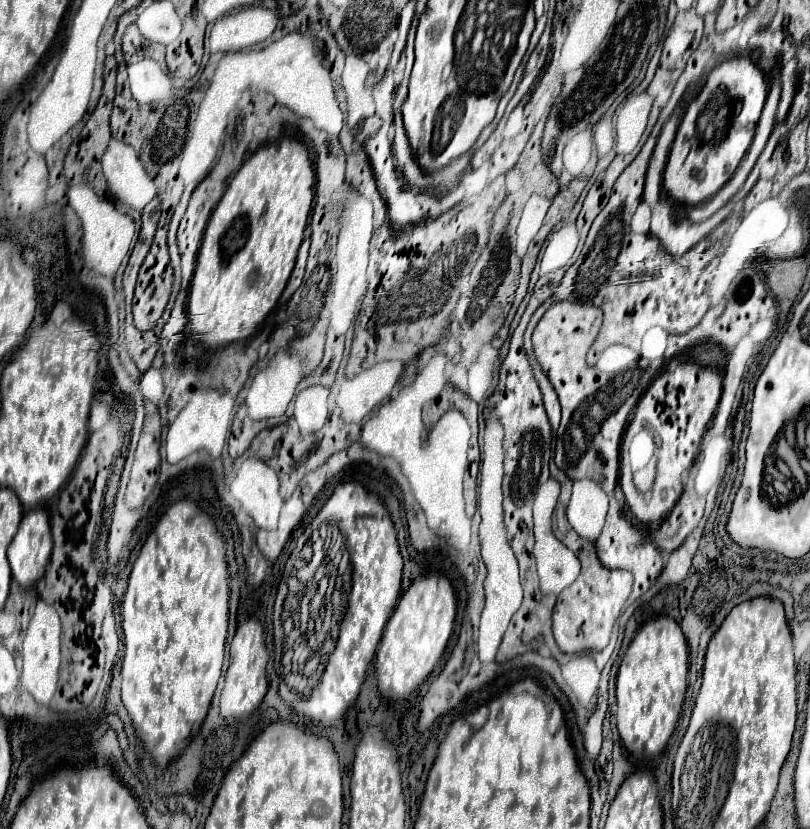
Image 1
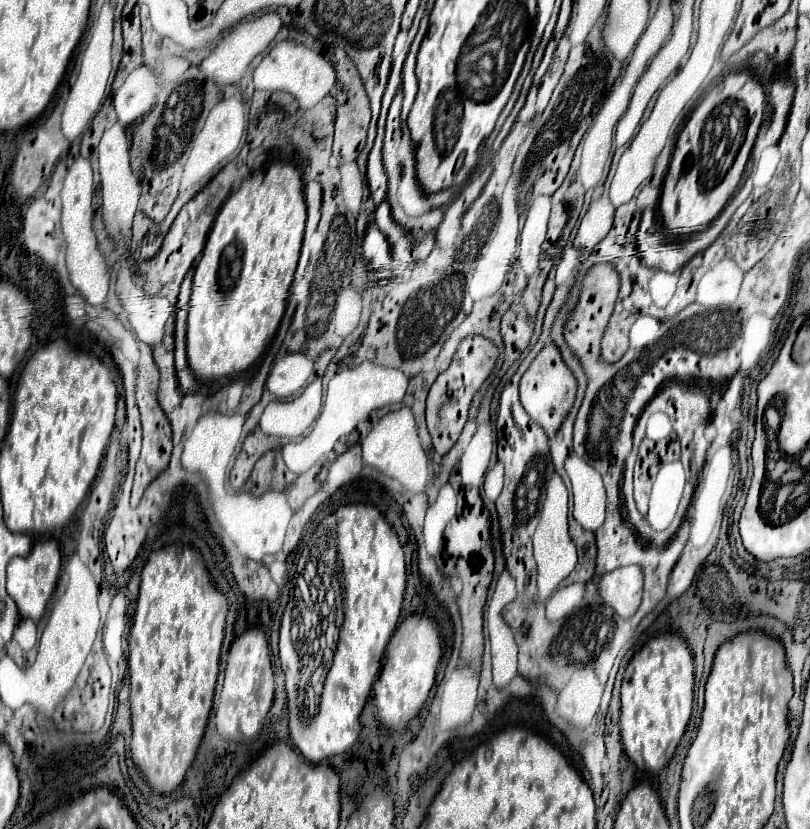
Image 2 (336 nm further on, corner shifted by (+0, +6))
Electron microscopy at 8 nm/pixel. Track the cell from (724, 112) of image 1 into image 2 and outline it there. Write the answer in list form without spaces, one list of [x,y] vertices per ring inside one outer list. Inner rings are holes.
[[[741,71],[741,73],[731,73],[731,75],[727,75],[727,77],[723,79],[721,93],[715,93],[715,97],[705,97],[705,99],[701,101],[701,105],[699,105],[699,111],[693,109],[691,117],[687,119],[683,131],[681,131],[679,137],[677,137],[677,145],[675,145],[675,151],[673,151],[673,157],[671,157],[671,165],[669,165],[669,171],[667,171],[667,177],[665,177],[665,183],[663,183],[663,191],[661,191],[661,201],[659,201],[659,211],[661,211],[663,223],[665,223],[665,227],[667,227],[669,231],[675,231],[675,235],[689,235],[689,233],[703,231],[703,229],[721,213],[721,209],[725,207],[725,203],[727,203],[729,197],[733,195],[733,191],[735,191],[735,187],[737,187],[737,183],[739,183],[739,179],[741,179],[741,175],[743,175],[743,169],[745,169],[745,163],[747,163],[747,159],[749,159],[753,141],[755,141],[757,131],[759,131],[759,125],[761,125],[761,121],[763,121],[763,101],[765,101],[765,91],[763,91],[759,79],[755,79],[755,77],[753,77],[751,73],[747,73],[747,71]],[[711,109],[717,109],[719,115],[717,115],[717,117],[711,117]],[[745,143],[747,143],[747,149],[745,149],[745,163],[743,163],[743,161],[739,163],[739,161],[737,161],[737,155],[739,155],[739,151],[741,151],[741,147],[743,147]]]

